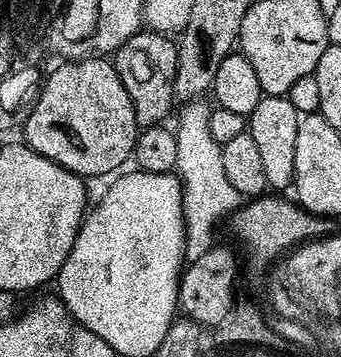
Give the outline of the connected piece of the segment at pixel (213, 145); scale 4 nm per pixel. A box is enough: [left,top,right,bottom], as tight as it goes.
[175,100,243,234]

